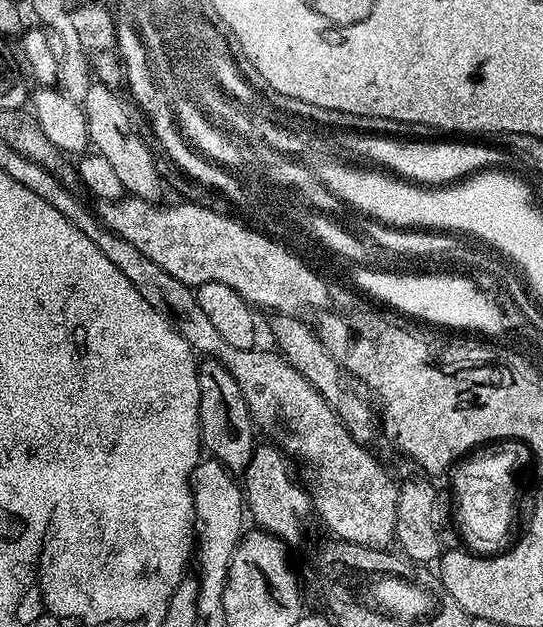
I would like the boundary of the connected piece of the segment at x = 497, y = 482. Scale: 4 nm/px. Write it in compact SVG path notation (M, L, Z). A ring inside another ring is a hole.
M485 454L481 459L470 457L456 467L461 479L457 482L457 523L455 529L464 545L474 554L484 555L496 538L505 538L513 526L513 505L517 502L517 470L505 454ZM481 473L485 482L468 482L468 474Z

